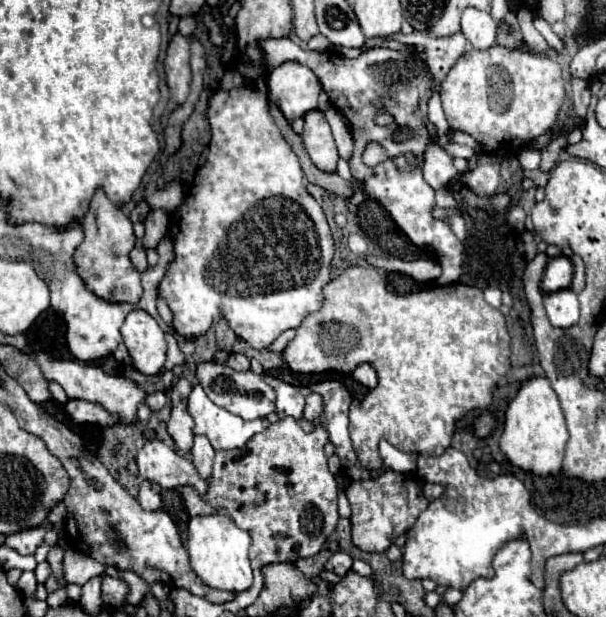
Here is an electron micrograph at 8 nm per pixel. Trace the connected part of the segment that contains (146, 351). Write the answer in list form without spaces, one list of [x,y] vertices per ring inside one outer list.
[[[138,308],[126,316],[120,332],[138,372],[144,376],[162,372],[166,362],[166,340],[162,328],[152,316]]]

